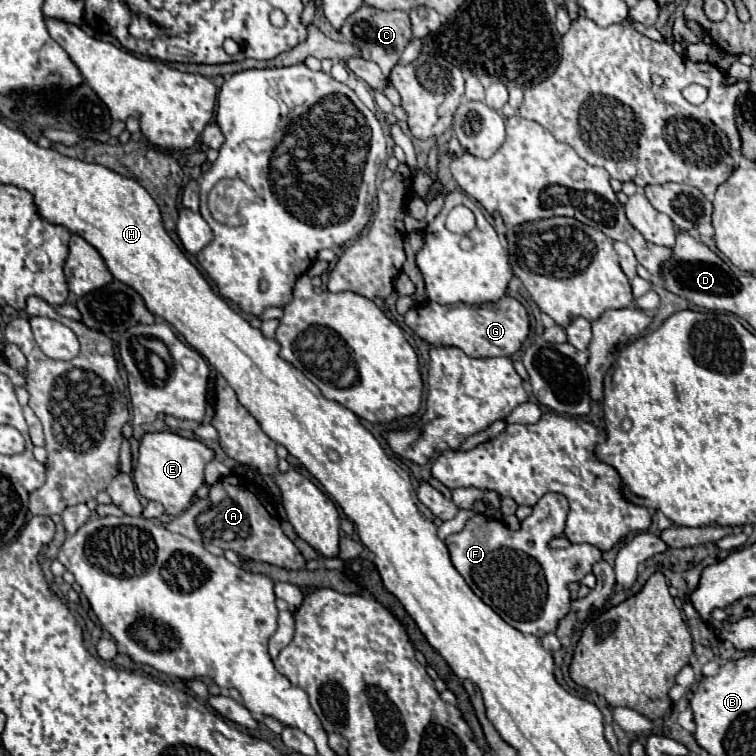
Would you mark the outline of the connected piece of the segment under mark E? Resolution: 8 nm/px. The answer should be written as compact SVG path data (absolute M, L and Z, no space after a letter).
M171 431L145 433L139 439L139 457L133 469L133 481L145 499L159 501L167 515L179 515L191 505L195 491L205 483L203 469L213 459L215 451L197 439L187 439Z

